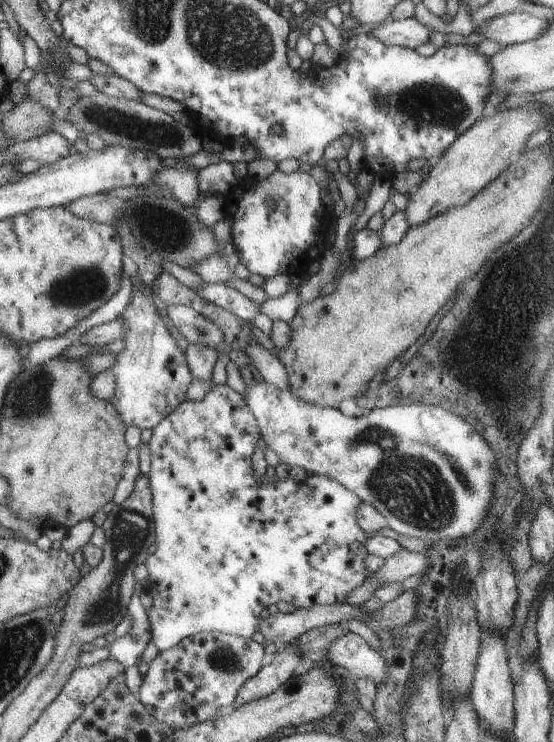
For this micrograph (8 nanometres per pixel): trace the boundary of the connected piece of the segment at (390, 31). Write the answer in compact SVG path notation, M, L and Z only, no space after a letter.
M415 17L384 23L369 33L386 45L397 45L408 49L417 48L428 42L430 31Z

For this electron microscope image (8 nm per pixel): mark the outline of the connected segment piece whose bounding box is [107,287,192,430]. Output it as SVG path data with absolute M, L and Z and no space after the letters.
M131 288L131 300L126 309L120 314L124 322L124 335L122 339L125 343L123 350L117 355L117 359L112 370L114 376L114 393L108 398L114 409L119 413L120 419L126 426L134 426L143 429L152 429L160 420L163 420L179 403L186 400L185 393L192 381L189 369L185 362L184 353L180 352L173 342L173 338L169 336L163 320L157 314L157 310L148 295L149 288L146 292L134 292Z

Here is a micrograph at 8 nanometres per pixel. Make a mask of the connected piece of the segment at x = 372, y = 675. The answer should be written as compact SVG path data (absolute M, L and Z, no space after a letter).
M347 631L336 638L328 645L326 651L325 659L345 668L358 684L366 678L373 684L381 684L387 678L387 665L384 660L354 633Z

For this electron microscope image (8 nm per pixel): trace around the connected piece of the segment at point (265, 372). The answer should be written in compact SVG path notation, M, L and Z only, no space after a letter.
M255 339L248 341L246 352L251 364L265 383L282 391L289 390L288 374L278 358L273 358L265 348L255 342Z

